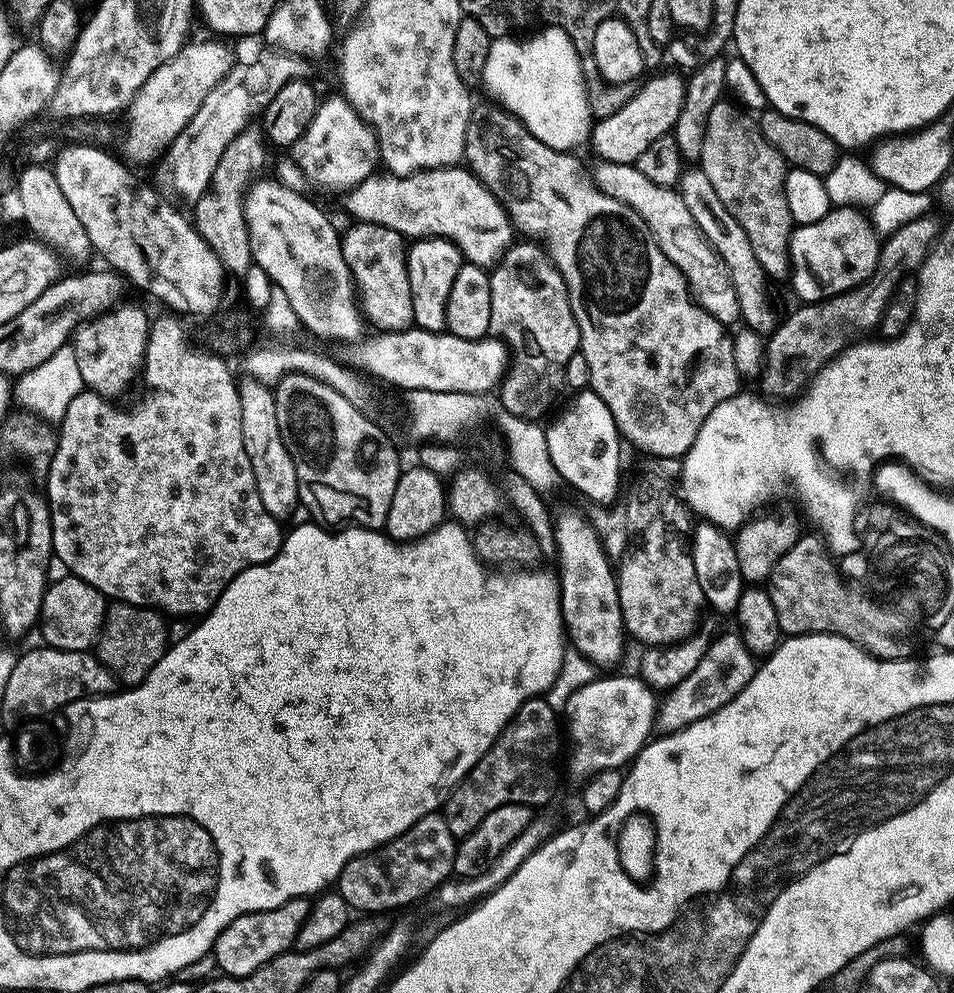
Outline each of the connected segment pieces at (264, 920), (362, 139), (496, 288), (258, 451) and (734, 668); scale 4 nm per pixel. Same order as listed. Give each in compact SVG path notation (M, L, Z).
M299 896L290 902L282 902L282 906L274 910L247 912L234 918L234 922L230 922L230 926L226 926L216 939L214 957L219 971L225 976L245 976L289 951L295 945L302 922L306 922L309 907L309 901Z
M340 94L329 100L321 99L317 103L310 126L306 126L302 138L292 144L290 152L291 155L296 155L292 155L294 162L301 168L309 185L317 184L328 192L341 194L347 194L358 187L365 178L377 171L381 163L379 146L372 127L364 123L364 119Z
M536 242L513 243L507 254L490 272L490 333L503 340L510 359L508 370L498 385L500 408L523 420L539 421L540 415L551 406L565 387L564 371L574 353L580 350L578 322L570 310L570 298L562 274L552 264L552 259Z
M259 378L247 379L241 379L238 384L242 402L242 442L250 457L250 466L254 466L254 482L258 482L258 498L262 498L266 514L284 522L287 516L295 514L300 504L294 458L282 442L282 430L278 430L275 391Z
M735 631L728 632L717 640L713 639L702 662L698 662L698 666L694 666L694 670L690 670L690 674L682 678L682 682L667 689L665 696L668 697L659 701L655 731L660 734L680 732L687 724L714 714L714 710L726 706L726 702L733 700L747 686L757 667L757 661L752 653L746 650L742 638Z

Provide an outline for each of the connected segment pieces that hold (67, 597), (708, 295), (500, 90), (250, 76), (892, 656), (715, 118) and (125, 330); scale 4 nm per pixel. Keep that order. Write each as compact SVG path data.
M64 574L61 580L53 579L44 589L42 610L38 621L38 633L45 645L58 650L89 651L100 636L104 624L106 598L94 586L90 586L81 576Z
M597 163L594 179L603 192L626 202L650 226L660 241L662 250L680 268L688 280L693 300L708 311L719 324L732 326L740 320L738 294L734 294L734 282L730 270L722 262L712 243L700 232L694 222L694 214L686 208L686 202L675 187L656 185L642 174L635 164Z
M551 26L539 30L537 36L525 40L515 40L512 34L493 39L490 54L486 54L482 88L546 146L559 152L576 150L589 139L594 123L589 85L584 82L585 65L566 30Z
M276 54L269 64L263 64L260 60L253 64L233 63L232 69L222 77L218 86L214 86L214 90L206 94L202 106L198 106L198 114L194 114L194 118L186 122L182 134L174 138L174 142L160 157L155 165L155 183L165 193L177 192L188 206L195 205L196 201L202 198L202 194L212 187L214 170L218 170L218 162L222 154L226 154L226 146L230 146L235 136L249 125L248 118L255 112L256 107L257 110L261 107L260 95L264 92L263 99L272 100L274 94L282 90L285 80L303 77L304 68L305 61L299 56L287 54Z
M801 535L794 546L774 566L770 578L766 582L766 591L770 594L770 602L774 606L774 614L778 614L778 626L785 637L789 636L813 636L814 634L826 634L827 636L841 636L850 642L857 644L864 652L871 656L877 656L879 660L907 660L913 655L912 644L908 641L908 632L902 625L896 624L897 613L882 608L878 604L851 592L844 585L842 577L836 573L833 557L829 555L824 543L817 535Z
M721 98L714 110L710 110L710 122L706 122L706 142L702 142L698 164L704 169L706 178L710 178L710 186L714 186L718 198L722 198L722 206L726 206L726 210L734 214L738 226L746 230L746 238L754 250L754 258L758 258L765 276L773 281L787 281L792 270L792 255L788 248L791 246L794 227L784 189L789 165L785 164L782 154L778 154L778 150L774 150L774 146L766 142L757 117L745 111L739 103L731 104L728 98Z
M123 303L112 311L80 325L70 341L77 356L84 388L105 398L116 398L119 392L127 390L128 384L134 383L135 380L137 383L144 367L150 316L128 303Z

